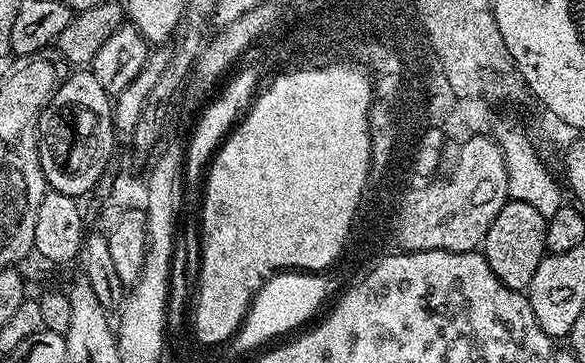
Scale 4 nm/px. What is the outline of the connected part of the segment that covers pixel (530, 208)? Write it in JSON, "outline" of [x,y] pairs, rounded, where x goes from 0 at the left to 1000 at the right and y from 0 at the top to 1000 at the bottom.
{"outline":[[[868,548],[846,595],[846,612],[832,634],[826,664],[826,702],[839,744],[853,766],[856,782],[885,799],[903,796],[908,766],[915,766],[915,744],[935,697],[932,689],[932,623],[935,598],[921,590],[916,562],[903,562],[892,551]]]}

